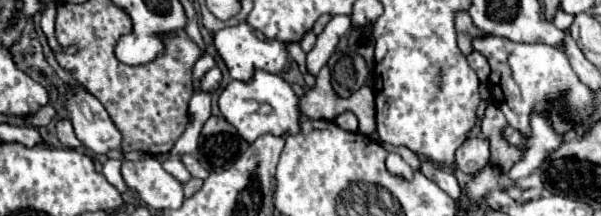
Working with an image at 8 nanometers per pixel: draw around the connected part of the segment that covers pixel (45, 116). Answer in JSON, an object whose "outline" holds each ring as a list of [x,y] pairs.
{"outline":[[[44,105],[38,113],[30,115],[26,121],[28,121],[32,127],[42,127],[42,125],[48,125],[54,117],[56,117],[56,109],[54,109],[52,105]]]}

